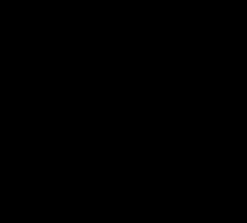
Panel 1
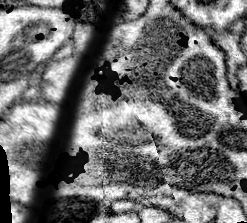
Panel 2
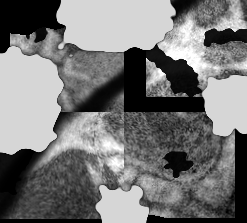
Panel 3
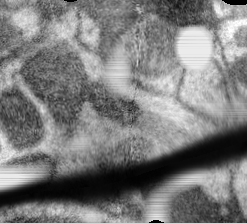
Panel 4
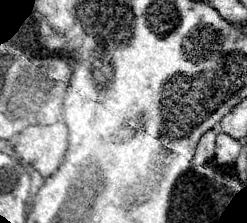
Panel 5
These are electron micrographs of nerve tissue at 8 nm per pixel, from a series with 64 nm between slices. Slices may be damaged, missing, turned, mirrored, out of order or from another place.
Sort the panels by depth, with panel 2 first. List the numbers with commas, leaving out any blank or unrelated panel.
2, 4, 5, 3

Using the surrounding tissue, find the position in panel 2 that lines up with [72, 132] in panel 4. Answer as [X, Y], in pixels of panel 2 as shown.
[145, 72]

